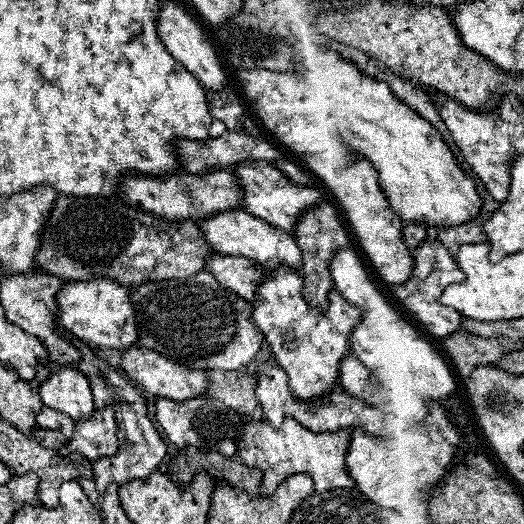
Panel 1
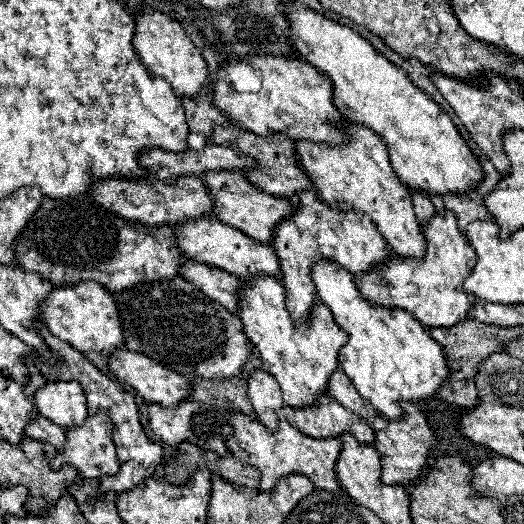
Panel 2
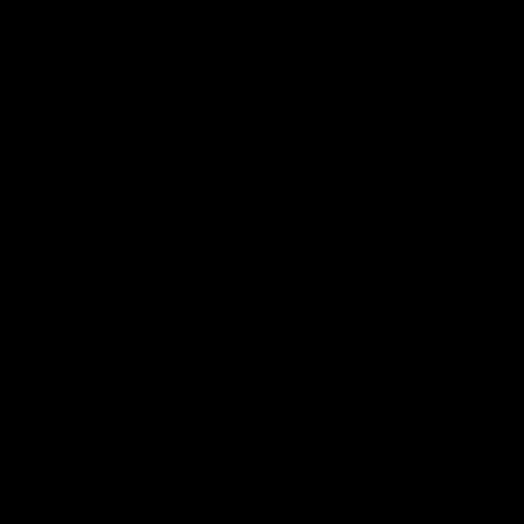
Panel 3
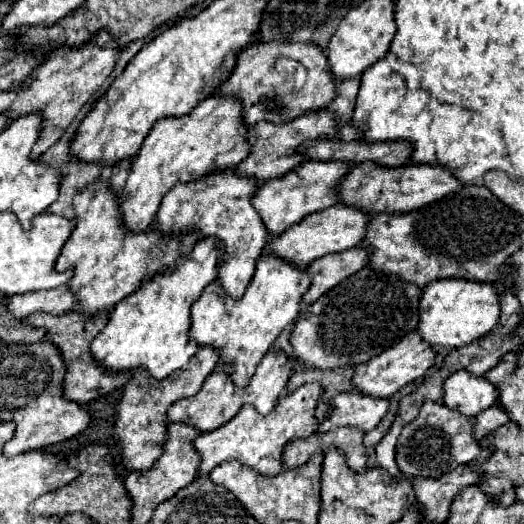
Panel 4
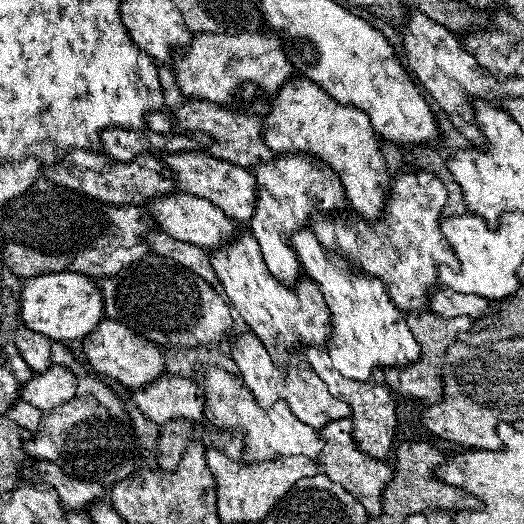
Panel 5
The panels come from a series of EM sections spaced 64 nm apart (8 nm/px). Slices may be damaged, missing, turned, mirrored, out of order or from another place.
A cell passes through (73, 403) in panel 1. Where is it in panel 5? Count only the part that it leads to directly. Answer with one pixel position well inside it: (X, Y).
(47, 392)

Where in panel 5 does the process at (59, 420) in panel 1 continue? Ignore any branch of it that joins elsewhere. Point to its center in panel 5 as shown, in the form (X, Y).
(25, 415)

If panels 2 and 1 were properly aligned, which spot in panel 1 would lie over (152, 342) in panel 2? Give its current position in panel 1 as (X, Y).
(159, 335)

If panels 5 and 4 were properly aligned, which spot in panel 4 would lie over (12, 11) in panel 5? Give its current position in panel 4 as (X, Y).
(505, 28)

